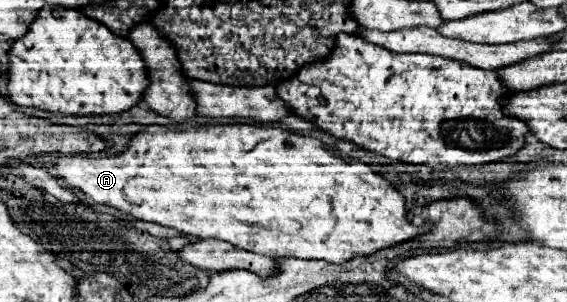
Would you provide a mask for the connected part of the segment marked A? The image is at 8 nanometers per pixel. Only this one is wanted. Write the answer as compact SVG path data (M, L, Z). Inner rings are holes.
M224 124L174 130L148 126L146 132L130 140L128 150L120 156L62 156L56 158L56 166L50 172L64 186L82 190L98 204L118 208L146 222L176 228L186 236L224 240L274 260L302 258L344 264L356 256L372 256L378 250L408 242L430 228L430 224L422 228L410 224L404 196L386 178L374 174L368 164L338 158L320 140L282 128Z

